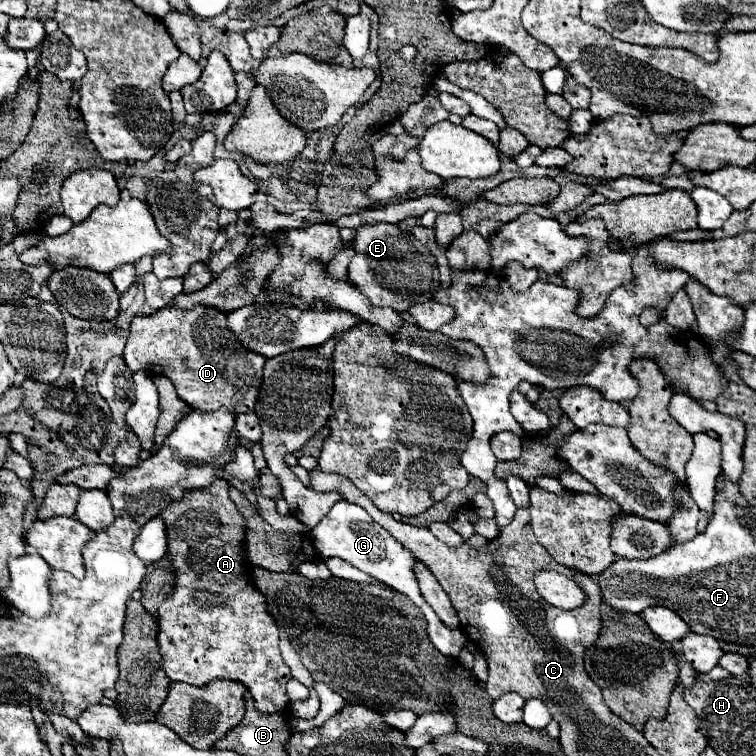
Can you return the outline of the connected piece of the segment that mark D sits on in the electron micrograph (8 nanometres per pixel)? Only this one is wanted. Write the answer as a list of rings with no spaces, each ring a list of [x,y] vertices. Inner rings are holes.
[[[196,305],[194,309],[164,307],[152,315],[134,317],[124,349],[130,371],[144,371],[150,377],[168,377],[180,399],[198,411],[216,411],[226,405],[232,413],[248,413],[256,405],[260,391],[260,371],[266,357],[246,349],[228,331],[226,313],[216,307]]]

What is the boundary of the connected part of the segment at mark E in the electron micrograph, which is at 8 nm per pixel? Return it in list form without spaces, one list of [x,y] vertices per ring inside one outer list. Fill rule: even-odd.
[[[364,223],[364,225],[356,227],[354,233],[356,235],[354,235],[354,241],[350,241],[350,247],[356,251],[356,255],[348,263],[348,279],[374,305],[390,307],[394,311],[406,311],[412,303],[422,303],[424,299],[430,299],[432,297],[430,293],[440,287],[438,269],[436,269],[434,261],[428,261],[428,259],[432,259],[428,247],[424,243],[420,243],[410,231],[404,231],[398,225],[390,225],[390,223]],[[404,267],[414,267],[416,273],[406,273],[406,275],[416,275],[416,277],[410,277],[408,281],[404,281],[404,275],[402,275],[402,279],[400,279],[400,269],[404,269]]]

